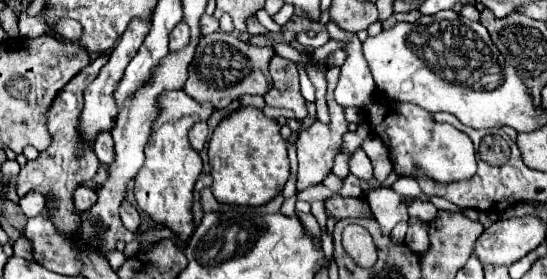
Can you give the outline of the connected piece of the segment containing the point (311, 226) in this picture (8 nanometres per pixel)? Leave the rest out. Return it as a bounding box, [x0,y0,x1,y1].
[296,214,320,242]

